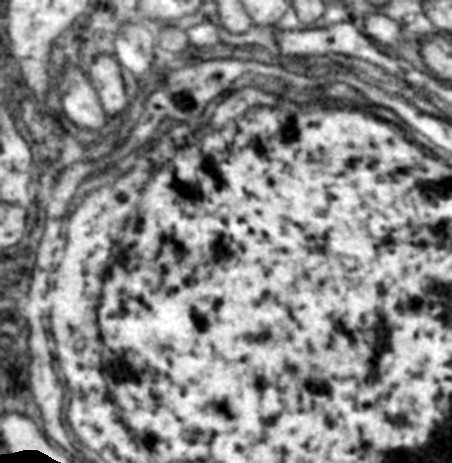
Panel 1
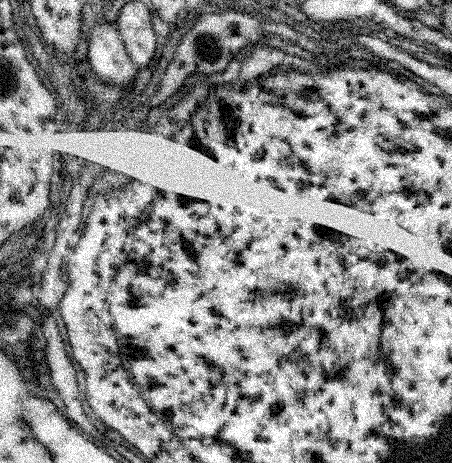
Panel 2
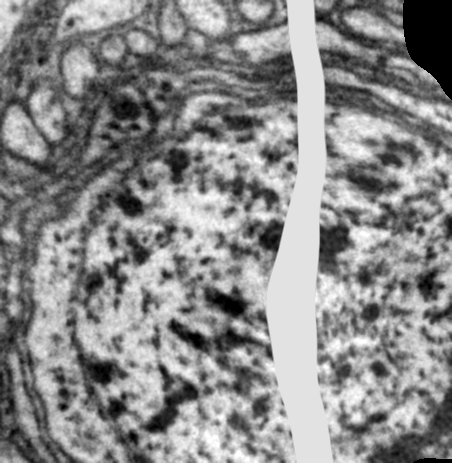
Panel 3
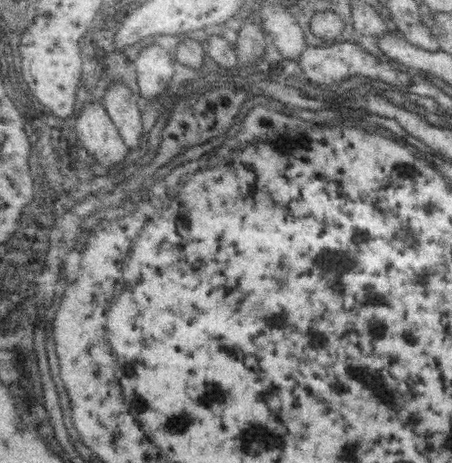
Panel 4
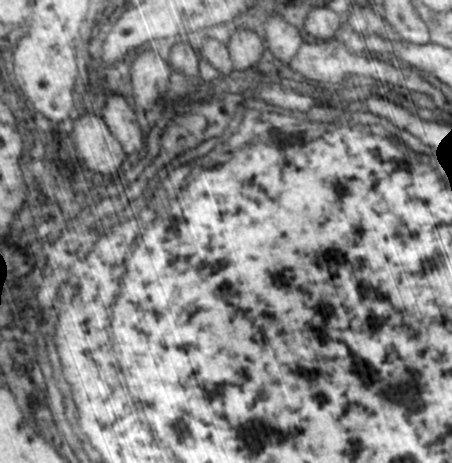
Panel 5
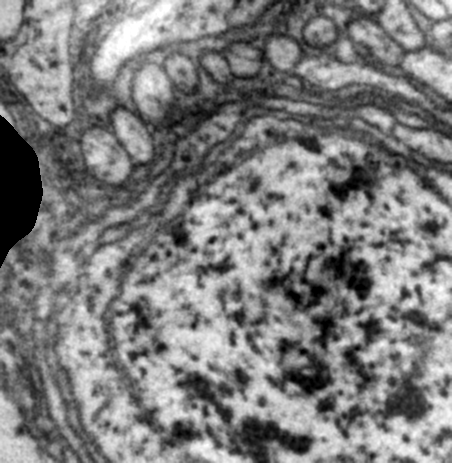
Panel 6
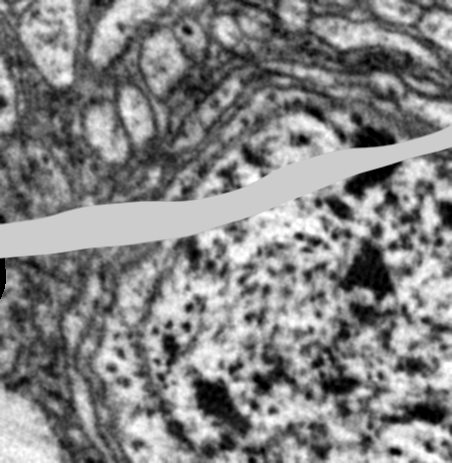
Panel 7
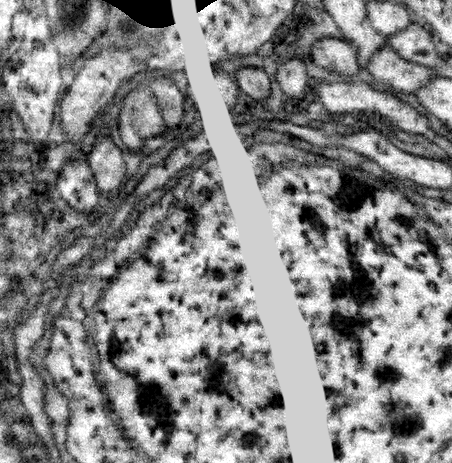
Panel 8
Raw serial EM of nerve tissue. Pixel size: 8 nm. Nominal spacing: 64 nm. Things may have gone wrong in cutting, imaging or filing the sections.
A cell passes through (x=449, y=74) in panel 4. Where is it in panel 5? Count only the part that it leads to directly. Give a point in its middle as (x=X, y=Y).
(x=451, y=68)

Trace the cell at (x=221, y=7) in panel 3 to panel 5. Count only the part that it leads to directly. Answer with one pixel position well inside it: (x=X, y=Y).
(x=284, y=40)

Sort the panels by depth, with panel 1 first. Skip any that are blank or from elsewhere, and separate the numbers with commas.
1, 2, 3, 4, 5, 6, 7, 8

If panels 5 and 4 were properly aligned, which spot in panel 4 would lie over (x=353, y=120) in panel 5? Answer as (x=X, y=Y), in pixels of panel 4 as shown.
(x=359, y=125)

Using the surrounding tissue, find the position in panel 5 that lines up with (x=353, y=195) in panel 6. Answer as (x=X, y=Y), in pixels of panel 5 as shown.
(x=358, y=193)

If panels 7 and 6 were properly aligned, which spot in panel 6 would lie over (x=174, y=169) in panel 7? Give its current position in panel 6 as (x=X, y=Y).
(x=175, y=191)

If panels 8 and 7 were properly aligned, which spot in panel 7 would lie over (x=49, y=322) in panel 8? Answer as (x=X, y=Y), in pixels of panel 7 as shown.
(x=103, y=323)

